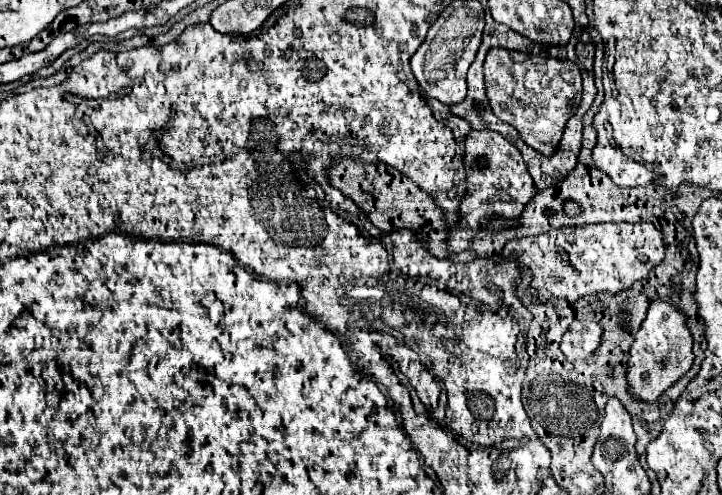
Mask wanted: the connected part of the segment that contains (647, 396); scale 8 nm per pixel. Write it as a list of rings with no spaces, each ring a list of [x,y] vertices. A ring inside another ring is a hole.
[[[662,300],[650,304],[648,315],[636,333],[636,341],[632,343],[628,359],[628,383],[632,395],[642,401],[656,401],[690,369],[692,359],[692,335],[686,327],[686,315]]]

